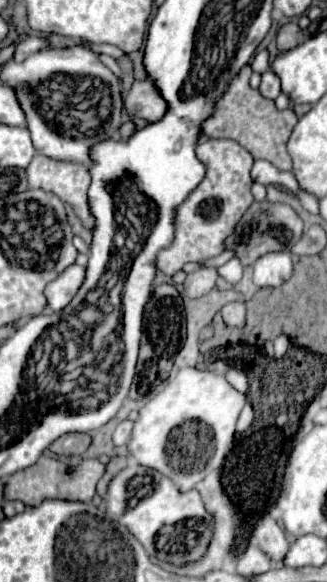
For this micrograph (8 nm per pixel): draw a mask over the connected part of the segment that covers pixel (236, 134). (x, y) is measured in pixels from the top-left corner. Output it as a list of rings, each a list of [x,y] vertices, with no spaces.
[[[245,64],[241,72],[231,80],[227,92],[215,102],[215,112],[201,122],[201,134],[209,138],[229,138],[239,142],[255,160],[269,160],[277,170],[291,170],[291,158],[287,154],[287,140],[297,124],[297,114],[291,108],[277,110],[273,100],[267,100],[249,86],[251,66]]]

